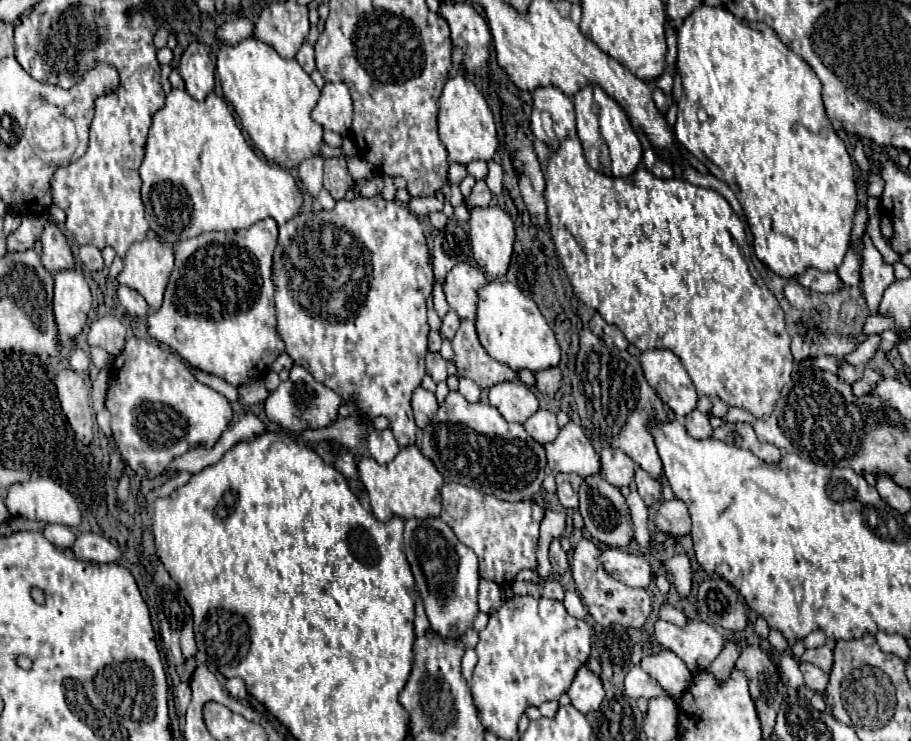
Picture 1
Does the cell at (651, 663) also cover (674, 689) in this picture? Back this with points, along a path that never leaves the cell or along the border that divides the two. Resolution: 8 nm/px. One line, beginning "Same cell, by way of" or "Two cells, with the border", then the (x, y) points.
Same cell, by way of (664, 676)

